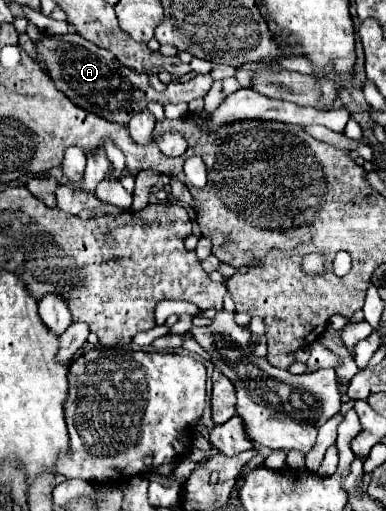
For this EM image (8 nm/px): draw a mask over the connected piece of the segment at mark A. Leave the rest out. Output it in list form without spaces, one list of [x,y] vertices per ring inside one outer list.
[[[75,32],[65,36],[45,36],[43,40],[35,42],[35,46],[37,46],[37,52],[43,56],[43,60],[47,62],[47,72],[51,80],[55,82],[55,86],[79,108],[89,110],[109,122],[127,124],[151,100],[157,100],[161,104],[167,104],[167,102],[177,104],[177,102],[191,102],[195,98],[203,98],[213,84],[211,74],[199,74],[191,78],[189,82],[167,84],[165,92],[155,92],[149,84],[147,74],[139,74],[123,66],[121,62],[115,60],[111,52],[95,46],[93,42],[85,40],[83,36]]]

